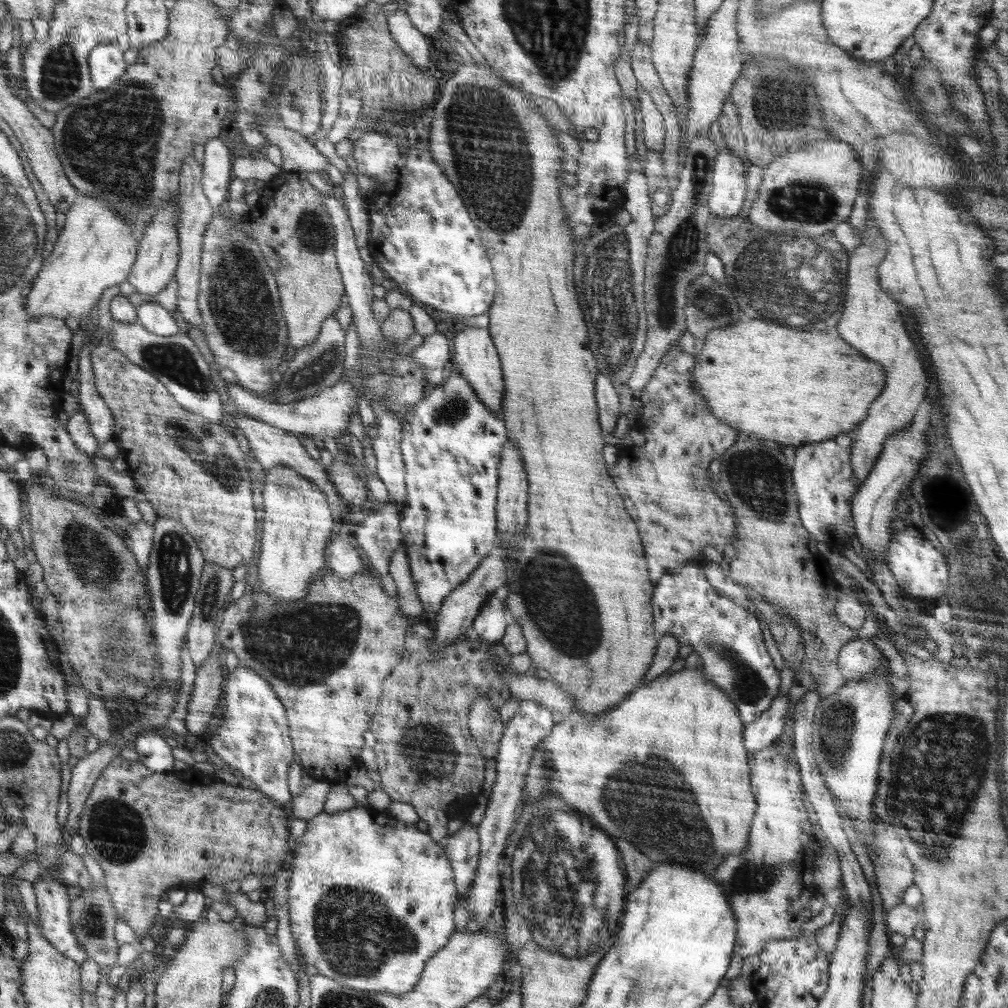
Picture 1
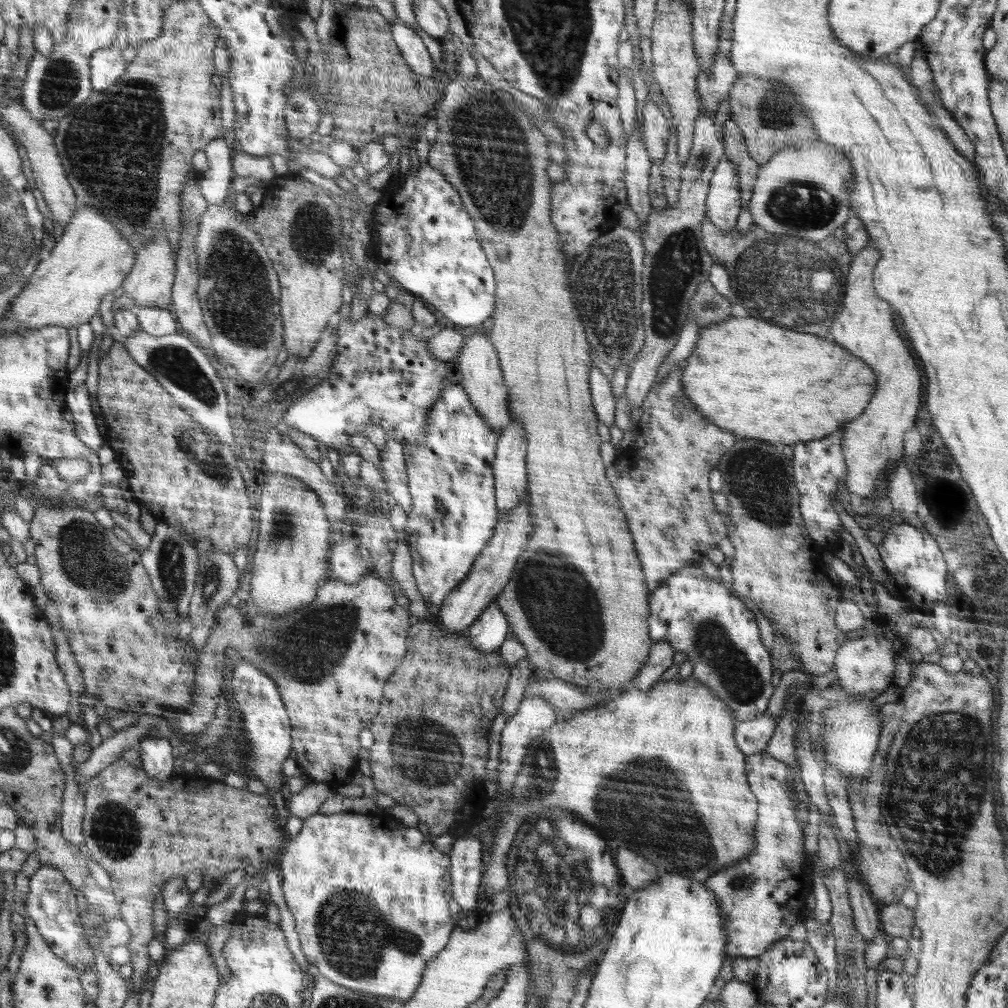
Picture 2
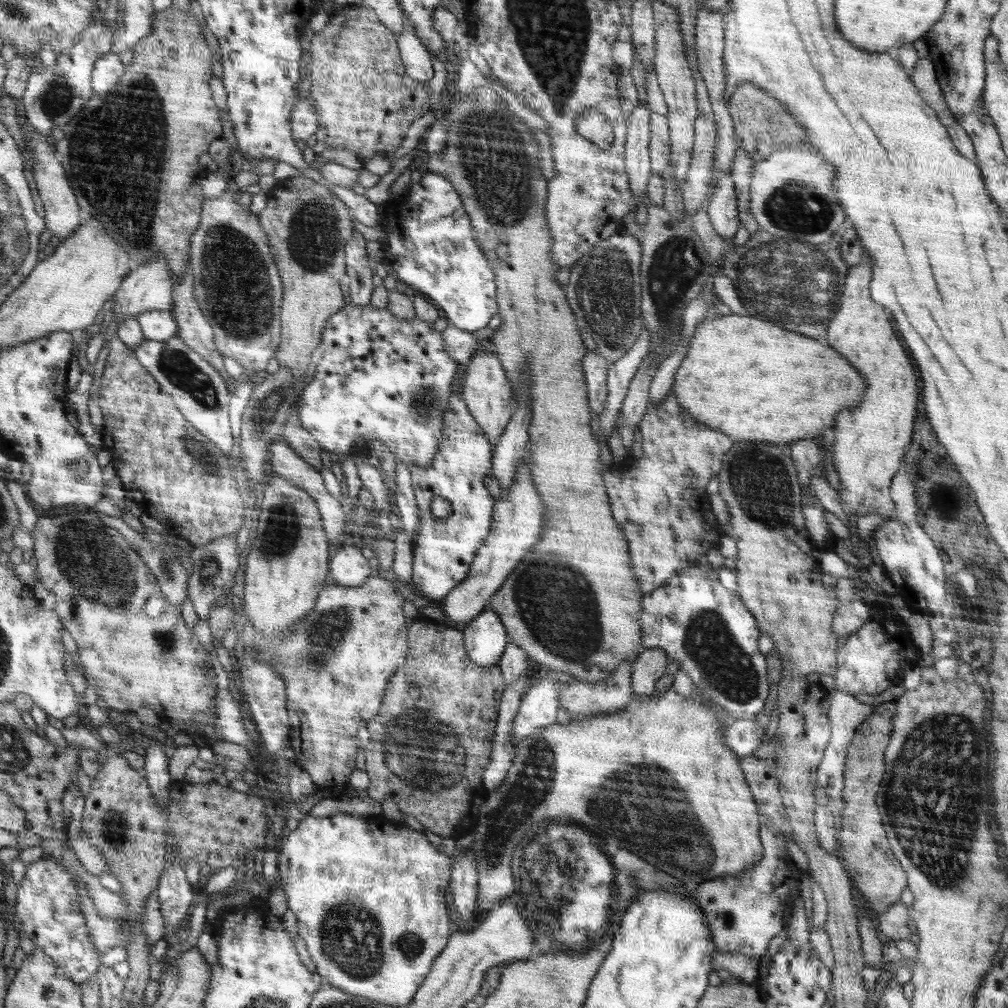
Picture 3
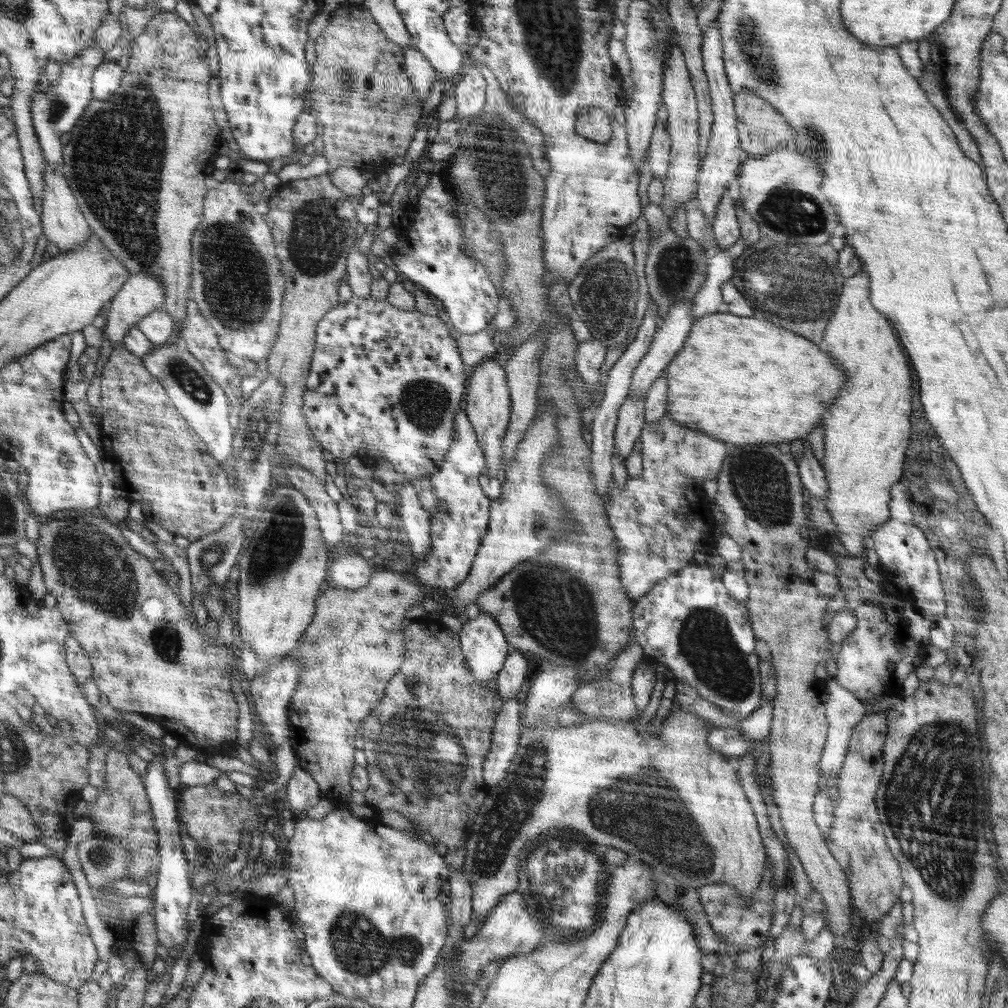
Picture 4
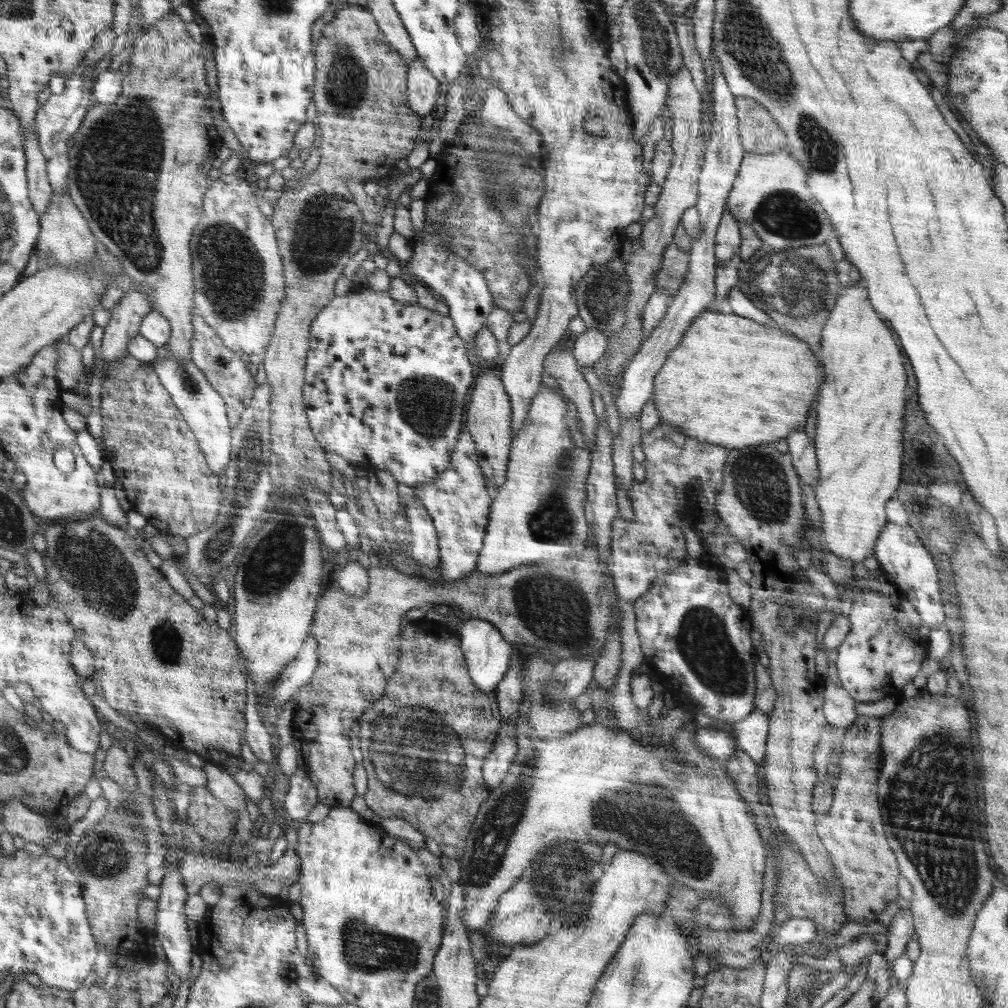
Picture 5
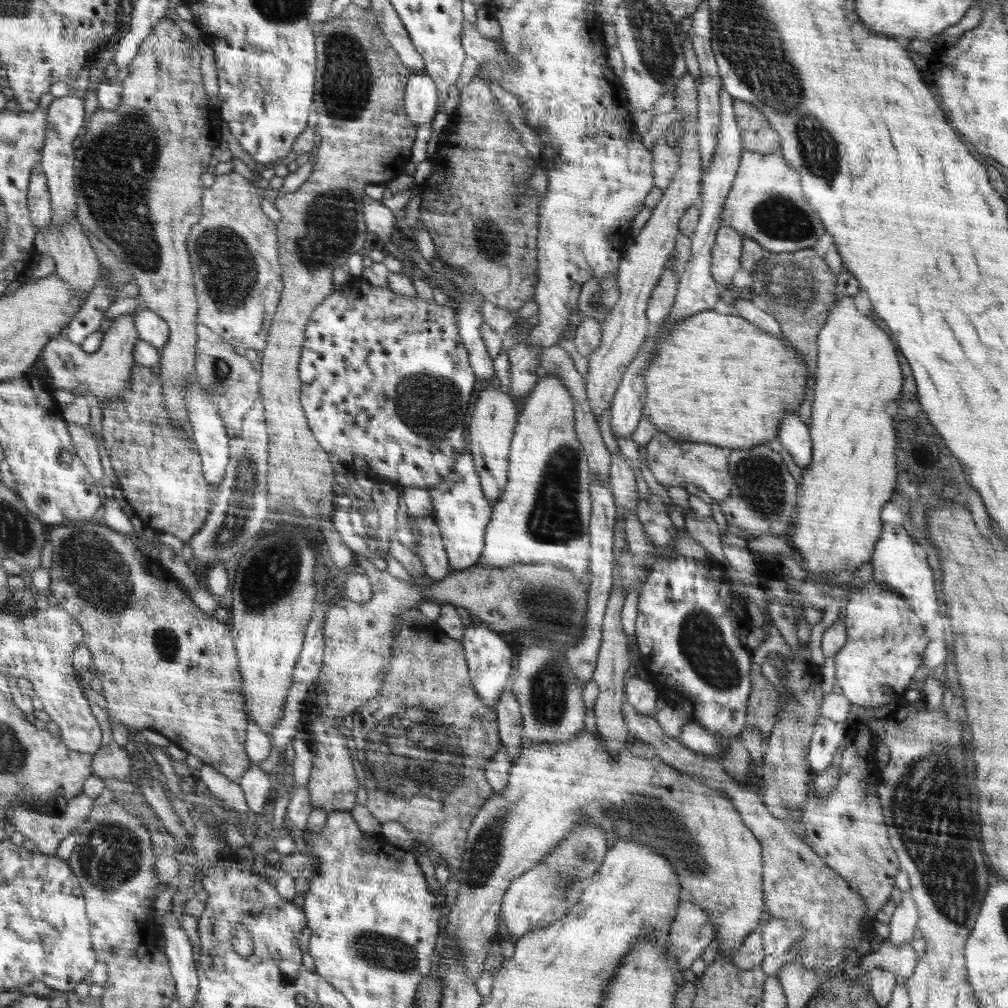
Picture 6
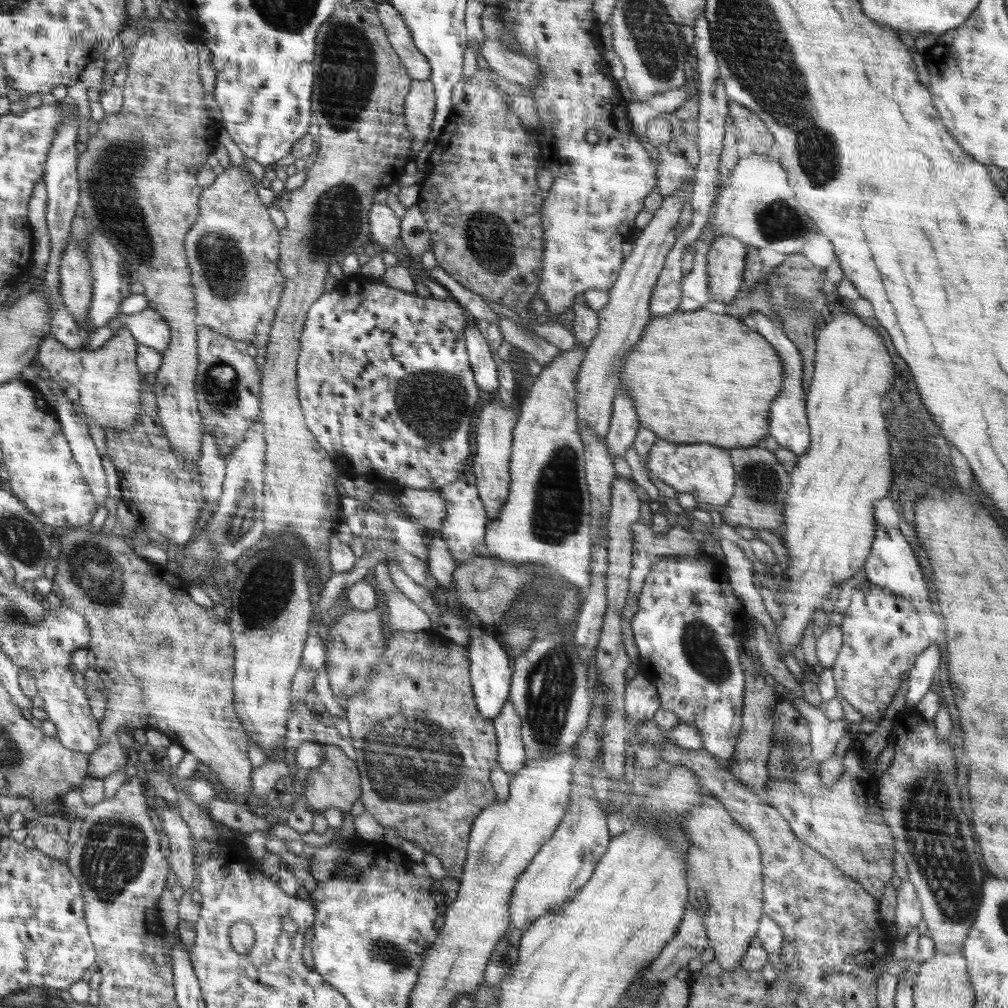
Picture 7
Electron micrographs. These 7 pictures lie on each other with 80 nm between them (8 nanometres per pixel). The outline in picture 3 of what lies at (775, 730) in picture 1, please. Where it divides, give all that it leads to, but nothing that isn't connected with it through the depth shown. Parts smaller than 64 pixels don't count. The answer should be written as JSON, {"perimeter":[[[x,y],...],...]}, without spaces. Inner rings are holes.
{"perimeter":[[[754,719],[732,720],[723,731],[723,743],[733,749],[740,758],[749,757],[759,749],[765,732]]]}

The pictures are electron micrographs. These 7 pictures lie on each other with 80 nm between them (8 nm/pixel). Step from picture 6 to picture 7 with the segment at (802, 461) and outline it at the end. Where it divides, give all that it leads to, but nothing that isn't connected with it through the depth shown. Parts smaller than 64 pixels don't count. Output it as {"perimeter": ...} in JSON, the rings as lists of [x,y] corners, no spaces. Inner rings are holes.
{"perimeter":[[[753,311],[745,316],[744,322],[752,330],[760,332],[776,350],[780,362],[784,364],[786,370],[786,378],[784,378],[784,390],[780,392],[780,396],[772,402],[770,406],[770,424],[769,434],[778,442],[779,446],[792,450],[797,456],[802,456],[807,452],[810,446],[811,438],[809,436],[809,424],[807,423],[807,406],[806,399],[804,399],[804,389],[802,388],[802,378],[804,378],[804,363],[802,363],[802,356],[794,346],[793,342],[783,333],[780,324],[772,321],[768,316],[760,313],[760,311]]]}

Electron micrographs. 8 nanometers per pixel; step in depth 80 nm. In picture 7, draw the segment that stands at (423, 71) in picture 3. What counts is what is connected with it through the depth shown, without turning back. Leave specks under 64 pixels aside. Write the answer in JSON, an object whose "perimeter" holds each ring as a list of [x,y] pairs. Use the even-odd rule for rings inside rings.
{"perimeter":[[[412,80],[405,100],[404,113],[409,131],[414,133],[412,158],[415,159],[430,141],[428,136],[435,115],[435,90],[430,80]]]}

